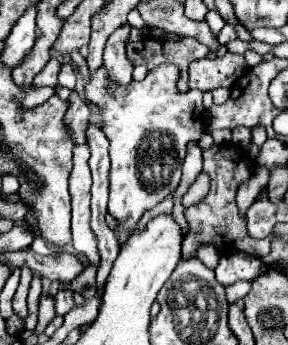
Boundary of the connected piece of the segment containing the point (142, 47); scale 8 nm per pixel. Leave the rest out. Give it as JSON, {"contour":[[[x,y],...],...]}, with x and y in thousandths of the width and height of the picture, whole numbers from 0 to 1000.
{"contour":[[[493,110],[486,122],[458,122],[444,133],[444,168],[465,191],[507,191],[542,197],[549,186],[601,183],[625,191],[625,226],[615,252],[625,267],[653,261],[653,191],[681,168],[708,168],[722,157],[722,139],[667,110],[639,110],[632,122],[576,122],[542,110]]]}

